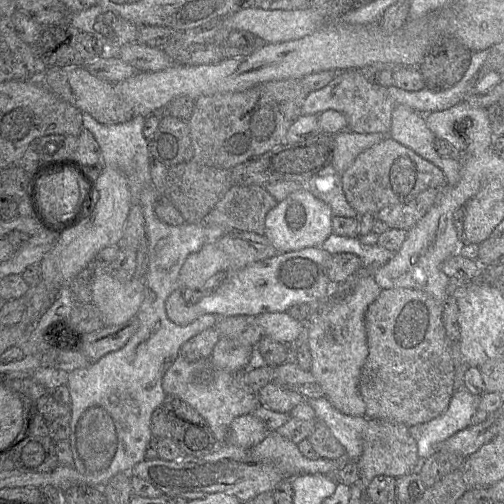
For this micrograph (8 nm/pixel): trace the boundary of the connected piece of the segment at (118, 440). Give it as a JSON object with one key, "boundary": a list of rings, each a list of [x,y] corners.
{"boundary":[[[153,185],[145,187],[139,198],[146,225],[146,237],[149,248],[148,270],[144,275],[144,298],[135,316],[138,328],[129,341],[119,350],[104,355],[85,368],[69,372],[67,386],[71,397],[71,422],[69,444],[72,451],[72,466],[83,477],[83,483],[102,487],[110,478],[121,472],[129,472],[137,463],[145,459],[145,452],[152,438],[150,419],[152,412],[161,406],[166,397],[162,388],[162,379],[171,364],[180,356],[181,346],[202,331],[215,327],[219,317],[206,314],[185,326],[173,323],[167,316],[165,301],[176,289],[180,289],[179,272],[191,251],[191,241],[197,238],[205,245],[217,246],[225,253],[223,273],[232,273],[249,264],[278,255],[278,251],[265,237],[253,232],[232,228],[207,227],[199,222],[171,226],[162,222],[154,212],[154,202],[158,191]]]}

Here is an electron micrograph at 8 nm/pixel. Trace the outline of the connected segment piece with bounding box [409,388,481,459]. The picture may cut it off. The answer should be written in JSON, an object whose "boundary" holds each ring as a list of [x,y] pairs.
{"boundary":[[[458,388],[442,415],[431,421],[409,426],[419,458],[427,459],[437,452],[442,442],[469,427],[472,416],[479,409],[480,399],[481,395],[474,395],[465,388]]]}

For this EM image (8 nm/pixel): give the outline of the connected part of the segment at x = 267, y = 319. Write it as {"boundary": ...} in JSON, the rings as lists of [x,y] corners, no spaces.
{"boundary":[[[287,312],[264,313],[255,317],[261,328],[262,337],[267,336],[280,343],[290,343],[299,338],[304,323],[288,315]]]}

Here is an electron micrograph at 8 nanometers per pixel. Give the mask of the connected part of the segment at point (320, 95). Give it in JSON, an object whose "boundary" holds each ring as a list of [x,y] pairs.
{"boundary":[[[360,69],[338,71],[325,87],[309,92],[303,106],[303,115],[319,115],[326,110],[336,110],[347,120],[346,130],[356,133],[389,134],[395,102],[388,93],[388,87],[370,82]]]}

